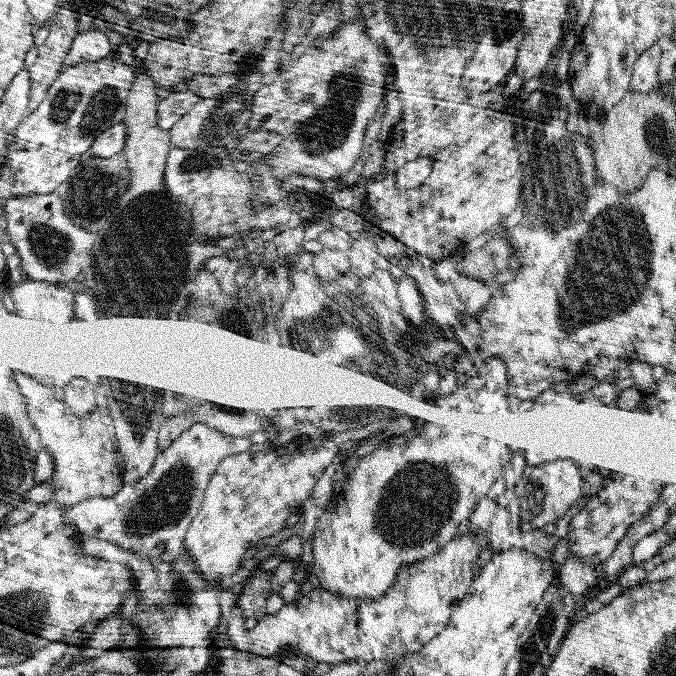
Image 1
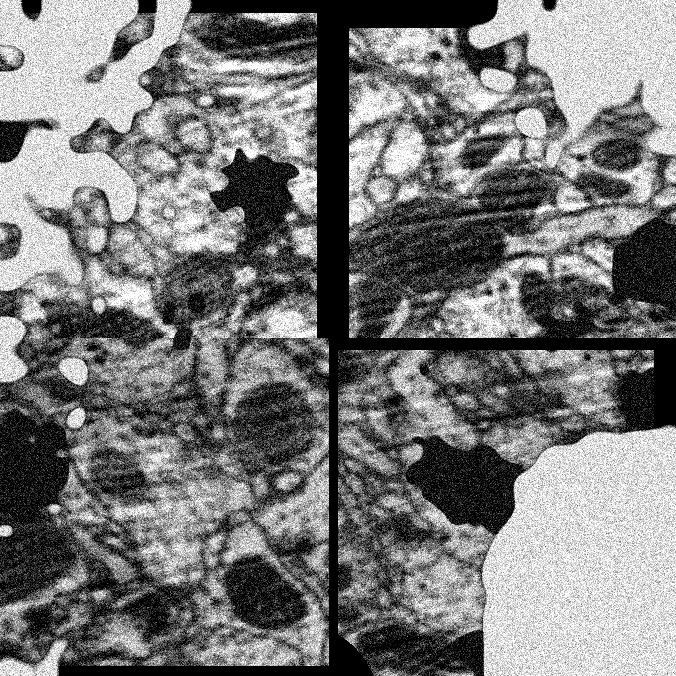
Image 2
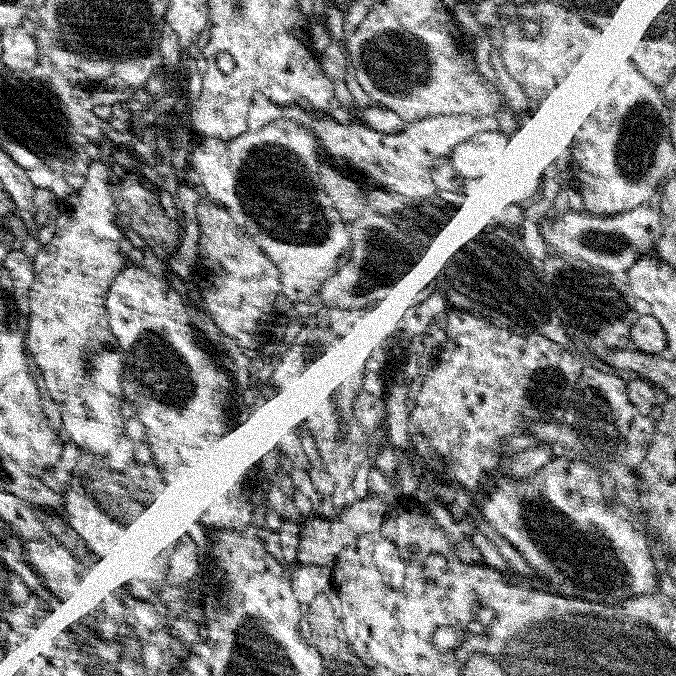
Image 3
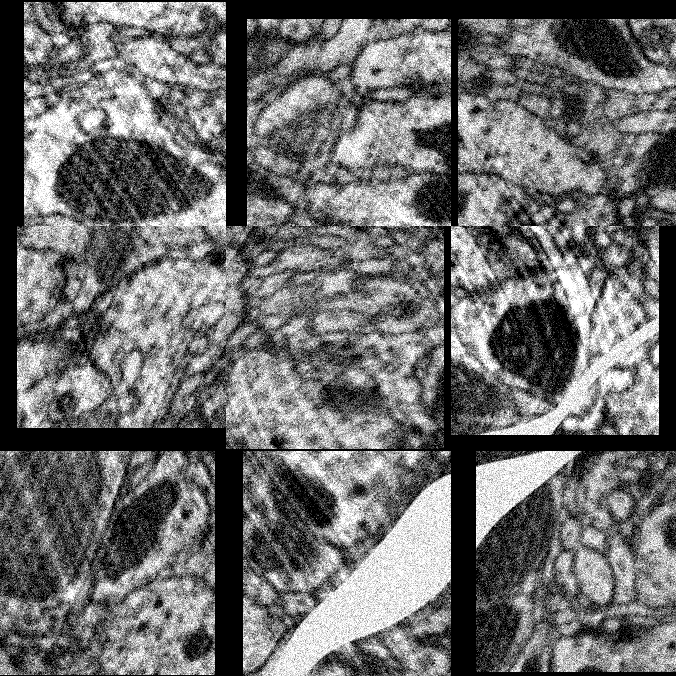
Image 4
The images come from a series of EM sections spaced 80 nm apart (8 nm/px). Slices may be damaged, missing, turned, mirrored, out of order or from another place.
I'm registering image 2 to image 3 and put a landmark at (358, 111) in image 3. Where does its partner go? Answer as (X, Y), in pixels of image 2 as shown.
(275, 488)

